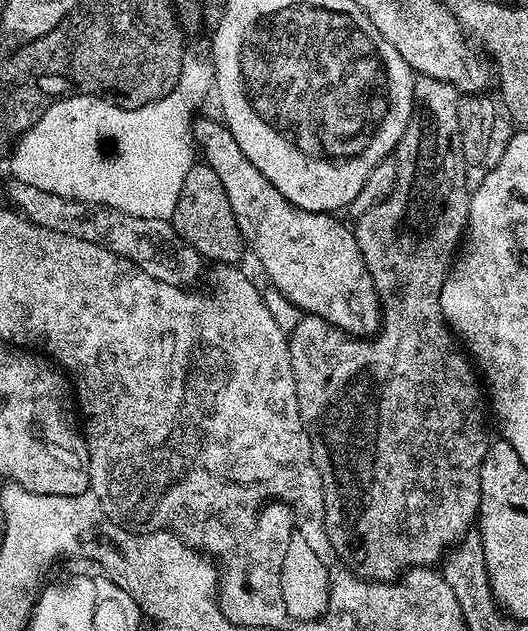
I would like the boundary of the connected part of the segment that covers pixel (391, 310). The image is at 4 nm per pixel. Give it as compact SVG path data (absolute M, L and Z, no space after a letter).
M423 75L415 76L412 115L408 119L408 127L404 127L404 135L400 139L398 148L392 154L398 172L395 186L392 187L390 197L384 199L379 206L372 207L363 217L357 218L356 224L353 226L354 238L358 240L360 247L360 255L364 255L368 275L372 275L372 283L376 287L378 306L382 308L380 331L369 339L350 343L354 345L330 345L330 337L326 334L328 332L326 321L319 317L303 315L295 329L288 334L292 371L296 383L296 399L300 407L302 422L308 431L314 462L322 480L326 534L336 555L346 564L351 573L376 581L395 580L401 577L407 569L437 566L445 558L447 552L475 528L478 519L480 467L484 463L488 444L488 436L486 437L488 405L484 400L484 389L480 384L479 374L476 372L475 366L468 360L467 354L460 348L450 326L442 318L442 308L440 307L440 291L444 287L444 279L450 271L456 250L466 231L472 192L471 186L466 183L466 164L460 147L459 96L458 89L452 87L452 83L444 83L440 79L432 79Z

